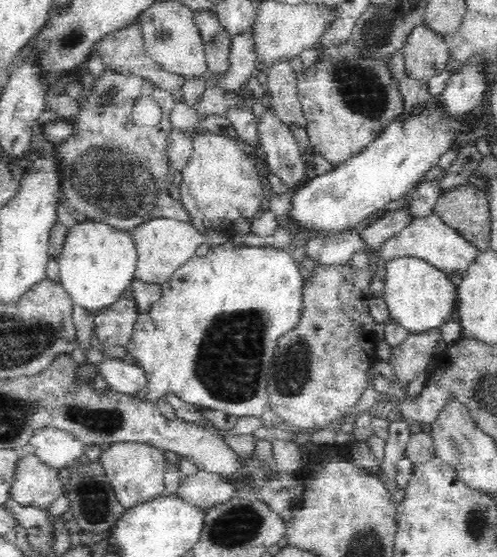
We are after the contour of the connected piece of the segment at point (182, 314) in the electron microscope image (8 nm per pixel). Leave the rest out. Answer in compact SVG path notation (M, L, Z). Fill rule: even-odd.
M225 241L225 243L211 243L208 246L205 255L191 255L187 261L183 261L183 265L165 281L160 287L161 297L151 305L149 311L140 313L139 318L135 321L135 325L125 347L129 353L129 360L135 364L139 364L148 372L150 377L150 389L145 390L147 399L155 401L159 396L166 395L171 392L179 399L198 405L199 407L214 409L225 415L233 417L257 417L260 418L265 411L268 410L267 395L267 375L270 365L272 364L279 339L291 333L302 321L304 309L304 292L306 287L306 279L301 275L301 269L293 259L293 253L289 253L286 248L279 249L275 245L241 245L237 241Z

